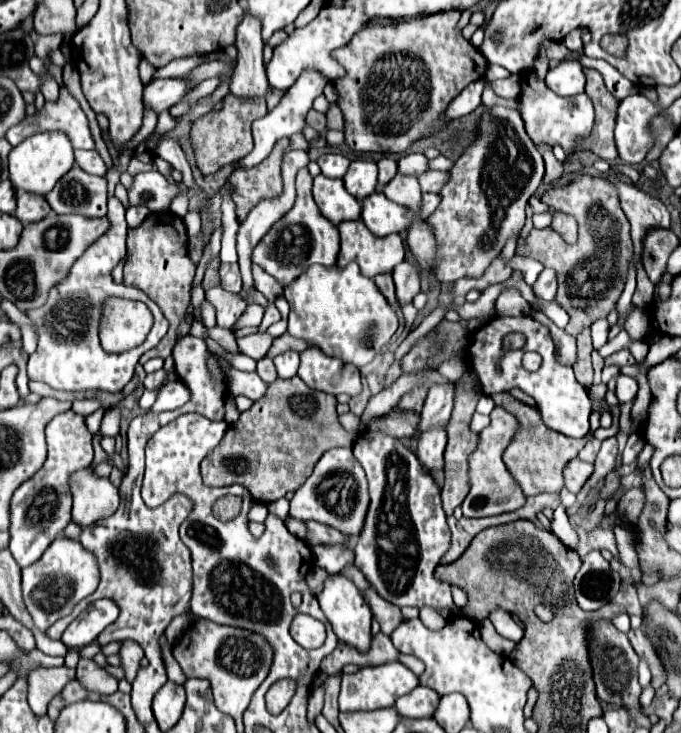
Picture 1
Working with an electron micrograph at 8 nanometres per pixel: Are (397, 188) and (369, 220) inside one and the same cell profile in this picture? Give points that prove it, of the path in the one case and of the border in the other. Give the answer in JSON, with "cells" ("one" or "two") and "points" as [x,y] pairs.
{"cells":"two","points":[[381,192],[384,195],[386,195],[388,199],[394,201],[394,203],[397,203],[402,207],[407,207],[411,212],[413,212],[415,216]]}

